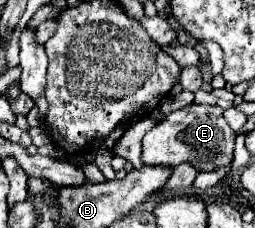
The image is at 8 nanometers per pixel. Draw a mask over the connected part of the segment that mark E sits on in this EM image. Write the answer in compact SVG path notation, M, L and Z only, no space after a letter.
M191 104L171 112L143 136L141 160L145 164L167 164L167 166L193 162L199 170L205 172L211 172L217 166L227 166L233 160L235 132L229 128L229 124L219 112L223 112L219 106L207 108L199 104Z

